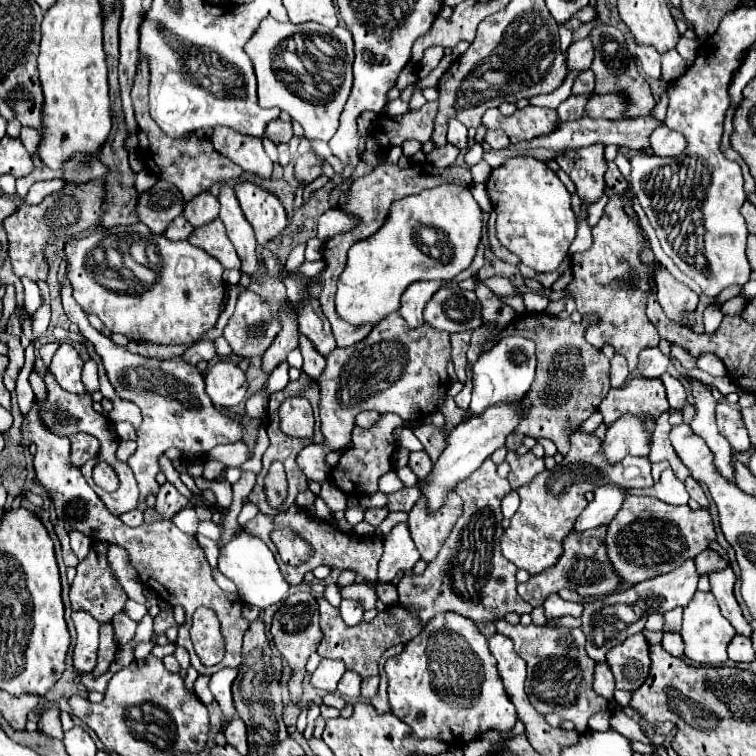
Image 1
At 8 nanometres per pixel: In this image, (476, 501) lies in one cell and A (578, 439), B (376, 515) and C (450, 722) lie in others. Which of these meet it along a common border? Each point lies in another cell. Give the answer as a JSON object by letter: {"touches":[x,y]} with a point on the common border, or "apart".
{"A":{"touches":[503,554]},"B":"apart","C":{"touches":[453,613]}}

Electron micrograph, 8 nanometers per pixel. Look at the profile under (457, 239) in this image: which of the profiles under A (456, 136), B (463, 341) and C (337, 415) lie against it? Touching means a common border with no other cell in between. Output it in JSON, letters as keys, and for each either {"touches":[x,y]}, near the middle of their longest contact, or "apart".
{"A":"apart","B":"apart","C":{"touches":[384,317]}}

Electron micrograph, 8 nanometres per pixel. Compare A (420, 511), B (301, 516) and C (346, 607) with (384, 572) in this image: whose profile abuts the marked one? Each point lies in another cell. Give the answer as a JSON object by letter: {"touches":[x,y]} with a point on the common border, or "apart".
{"A":{"touches":[413,540]},"B":{"touches":[379,559]},"C":"apart"}

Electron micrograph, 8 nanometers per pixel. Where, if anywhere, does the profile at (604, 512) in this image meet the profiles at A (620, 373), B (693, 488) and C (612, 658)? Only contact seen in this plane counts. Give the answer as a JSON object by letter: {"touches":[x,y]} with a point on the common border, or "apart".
{"A":"apart","B":"apart","C":"apart"}

